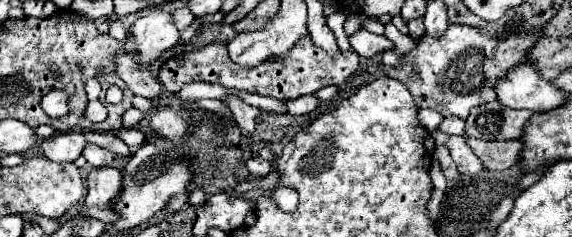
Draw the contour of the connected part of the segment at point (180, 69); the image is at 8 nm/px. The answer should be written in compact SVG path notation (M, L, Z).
M306 36L294 44L294 50L290 50L290 54L282 54L280 58L268 58L266 62L262 62L254 68L240 68L238 64L234 64L228 58L224 44L208 44L200 50L184 52L184 56L180 56L180 58L168 60L164 64L164 70L160 70L158 78L164 84L166 92L170 92L170 94L180 92L180 88L188 82L216 82L226 88L246 90L252 94L270 96L270 98L278 98L278 100L292 100L292 98L304 96L304 94L314 94L316 90L330 86L330 84L336 84L336 86L342 84L350 74L356 72L358 60L360 60L360 56L354 48L350 48L346 52L338 50L336 54L328 54L326 50L318 48L310 36Z

